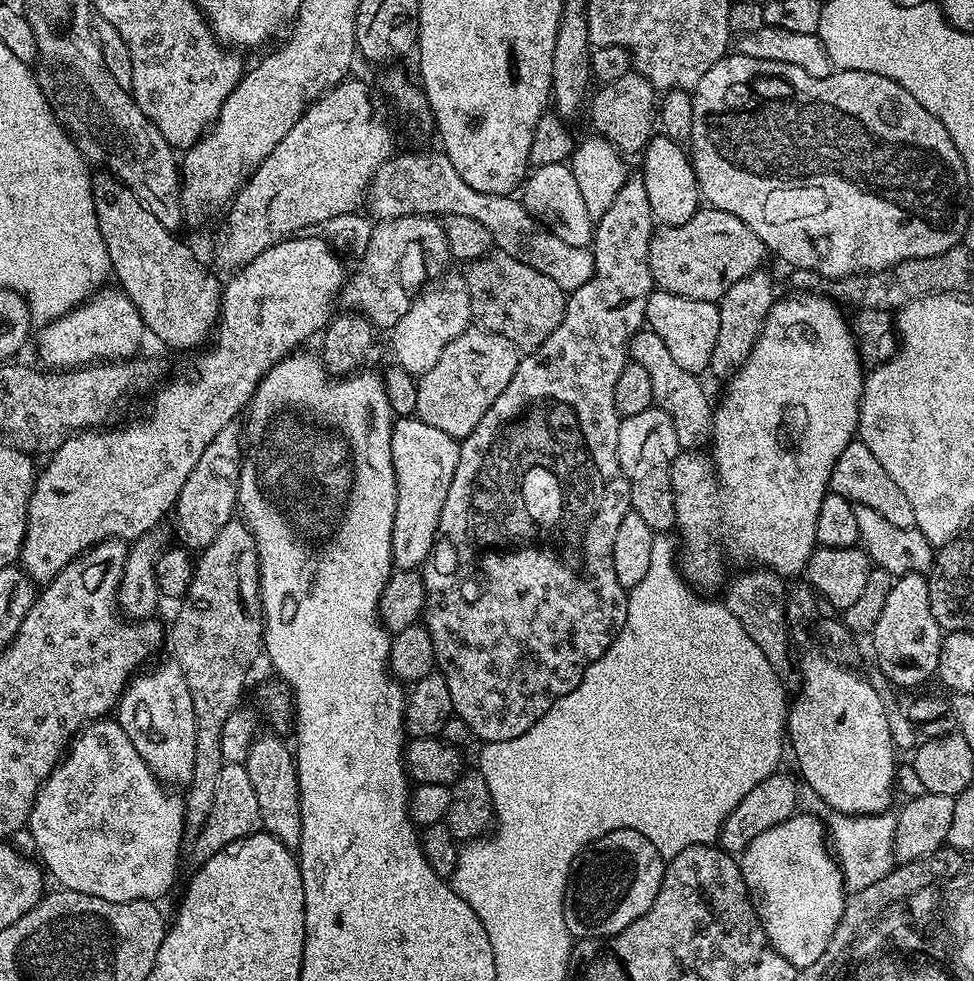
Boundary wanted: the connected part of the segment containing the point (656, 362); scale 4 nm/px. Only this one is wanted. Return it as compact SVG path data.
M641 330L633 336L630 356L635 363L646 366L646 374L650 374L653 405L670 414L674 430L678 430L681 449L699 449L701 447L699 444L709 439L714 411L713 401L708 401L708 396L700 385L701 377L697 373L682 370L682 366L674 362L670 350L666 350L662 338L658 338L658 334L654 334L651 330Z

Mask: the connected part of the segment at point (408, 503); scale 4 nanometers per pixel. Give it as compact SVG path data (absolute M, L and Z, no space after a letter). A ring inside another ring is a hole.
M400 418L393 423L390 434L390 454L396 475L396 509L392 531L392 563L397 569L419 569L436 541L436 531L442 518L442 506L446 506L446 494L450 494L450 482L454 482L454 470L458 470L461 441L455 436L438 430L418 418Z

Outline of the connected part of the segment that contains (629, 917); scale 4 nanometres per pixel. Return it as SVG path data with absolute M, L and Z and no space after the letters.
M614 830L589 844L572 863L564 891L568 933L582 940L602 940L626 930L630 922L642 918L654 906L665 867L666 857L658 854L654 842L646 834L638 834L638 830Z

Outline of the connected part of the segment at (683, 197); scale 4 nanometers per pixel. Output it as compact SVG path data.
M656 134L644 148L642 159L646 198L650 198L653 221L670 226L690 222L690 218L694 218L694 214L702 207L702 197L696 181L696 171L692 169L692 157L686 151L685 145L674 142L663 134Z

